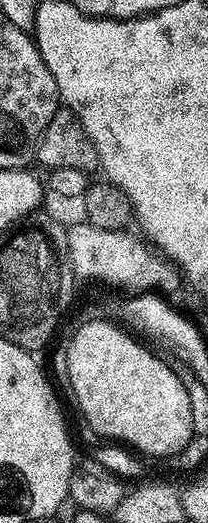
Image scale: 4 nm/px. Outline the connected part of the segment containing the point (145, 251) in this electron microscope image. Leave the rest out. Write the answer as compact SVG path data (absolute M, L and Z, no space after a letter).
M89 223L69 226L66 238L75 274L79 278L91 277L94 281L103 281L106 287L119 285L122 289L157 291L162 295L171 295L184 285L179 270L165 256L155 252L141 236L133 237L132 234L130 231L104 231Z

